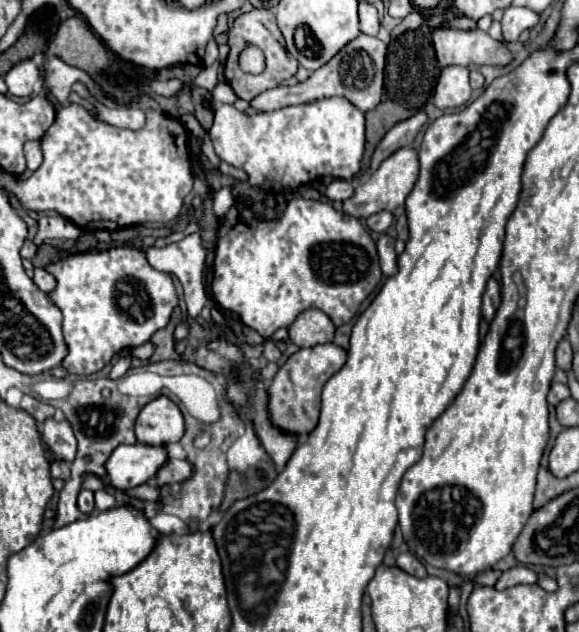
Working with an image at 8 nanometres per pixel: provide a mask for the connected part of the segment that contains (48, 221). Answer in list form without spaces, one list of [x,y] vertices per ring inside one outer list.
[[[43,216],[43,218],[37,218],[37,224],[39,224],[39,232],[33,240],[37,247],[44,243],[47,238],[77,240],[81,236],[81,230],[63,216]]]

